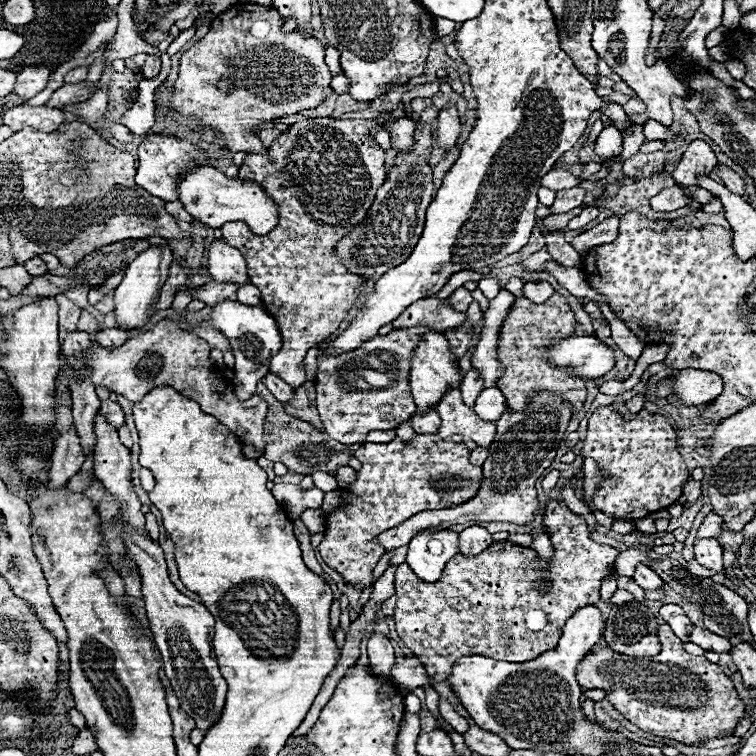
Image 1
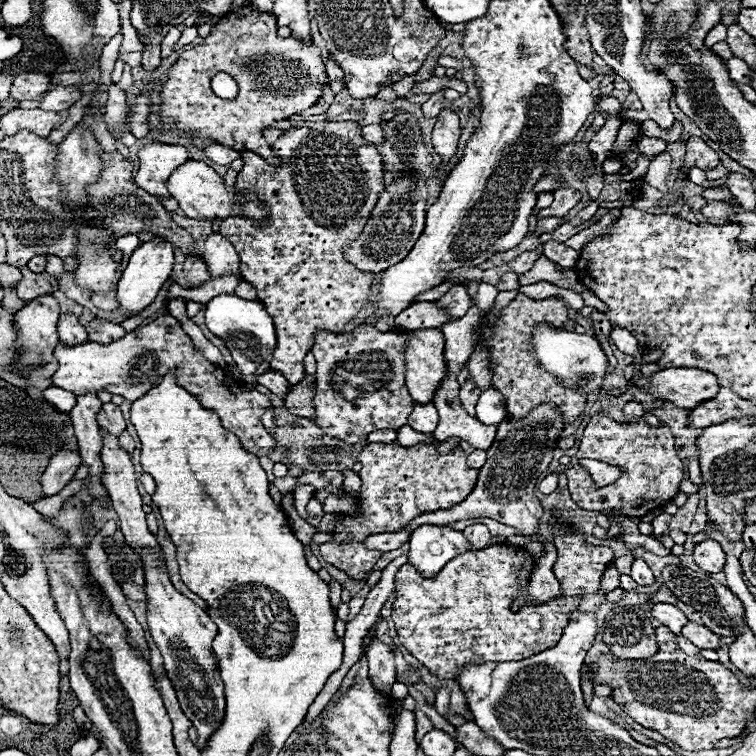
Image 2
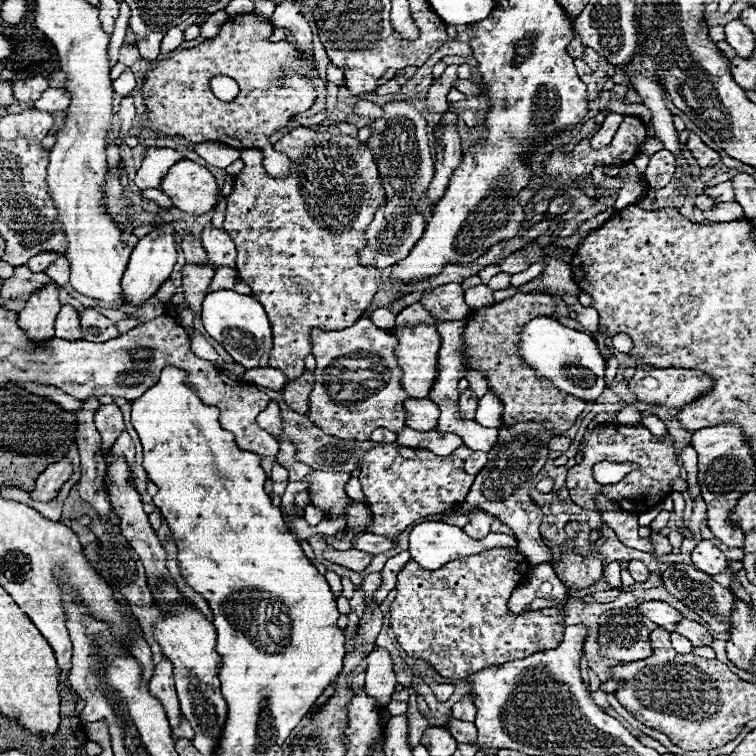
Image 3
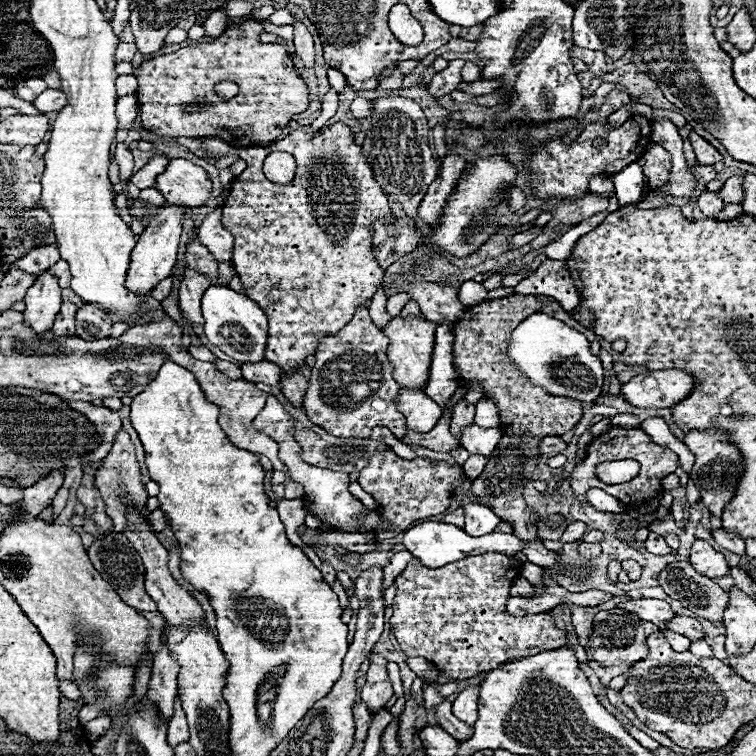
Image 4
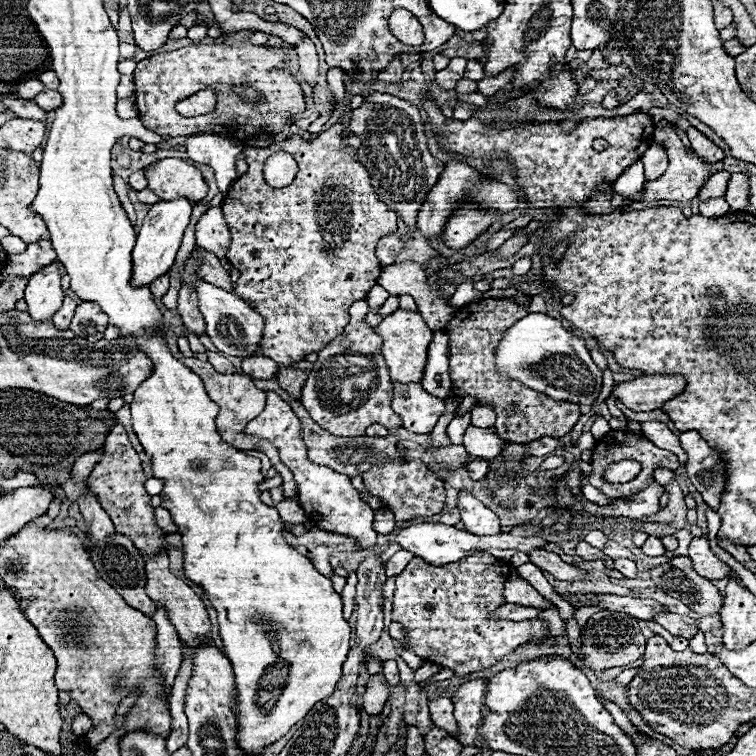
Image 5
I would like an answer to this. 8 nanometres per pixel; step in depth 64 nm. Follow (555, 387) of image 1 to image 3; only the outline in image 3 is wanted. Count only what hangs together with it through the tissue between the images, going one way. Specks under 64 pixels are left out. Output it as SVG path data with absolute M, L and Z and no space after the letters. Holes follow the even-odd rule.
M514 294L502 302L472 310L466 320L466 328L462 334L462 352L464 352L464 366L468 370L478 370L488 380L488 388L500 398L504 412L502 420L504 426L514 426L518 422L542 422L552 424L556 436L562 436L566 430L572 428L576 418L584 410L584 400L564 394L556 390L550 382L536 378L536 374L528 368L528 364L518 356L516 344L522 326L536 316L554 316L554 298L548 294Z

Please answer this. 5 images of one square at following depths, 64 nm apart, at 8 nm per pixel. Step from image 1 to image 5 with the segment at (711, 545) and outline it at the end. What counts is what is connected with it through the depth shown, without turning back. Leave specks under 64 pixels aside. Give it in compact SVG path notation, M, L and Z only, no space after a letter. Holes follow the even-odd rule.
M696 536L690 546L688 546L688 556L692 558L694 562L694 570L698 574L702 574L702 578L710 578L710 580L720 580L720 578L726 578L730 574L730 566L726 566L724 562L720 562L710 546L708 546L708 540L702 538L702 536Z

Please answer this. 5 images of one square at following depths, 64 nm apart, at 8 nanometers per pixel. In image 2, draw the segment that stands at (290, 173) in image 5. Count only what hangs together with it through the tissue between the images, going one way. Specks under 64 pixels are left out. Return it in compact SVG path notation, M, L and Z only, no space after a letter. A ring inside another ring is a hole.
M254 6L224 14L212 34L202 44L182 52L168 68L168 74L160 78L160 122L174 124L192 138L210 138L238 152L252 150L270 166L280 168L282 162L272 154L262 132L314 106L320 100L322 84L328 82L328 76L316 46L302 44L296 38L278 38L276 30L274 14L258 12ZM216 72L226 72L238 82L240 92L234 100L222 100L212 92L210 80Z

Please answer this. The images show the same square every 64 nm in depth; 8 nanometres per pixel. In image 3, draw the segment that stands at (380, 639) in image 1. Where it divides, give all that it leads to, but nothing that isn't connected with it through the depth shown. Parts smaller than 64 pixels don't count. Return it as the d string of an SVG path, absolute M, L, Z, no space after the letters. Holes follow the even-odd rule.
M376 648L368 654L368 670L364 692L378 702L380 708L390 704L390 696L396 686L396 676L392 670L392 660L384 648Z

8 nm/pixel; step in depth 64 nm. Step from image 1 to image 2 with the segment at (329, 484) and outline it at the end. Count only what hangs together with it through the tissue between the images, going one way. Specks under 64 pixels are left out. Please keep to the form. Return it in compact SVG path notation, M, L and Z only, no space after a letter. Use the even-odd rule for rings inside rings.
M318 472L305 473L298 478L296 486L302 484L309 484L313 486L316 490L321 490L326 487L327 480L321 476Z

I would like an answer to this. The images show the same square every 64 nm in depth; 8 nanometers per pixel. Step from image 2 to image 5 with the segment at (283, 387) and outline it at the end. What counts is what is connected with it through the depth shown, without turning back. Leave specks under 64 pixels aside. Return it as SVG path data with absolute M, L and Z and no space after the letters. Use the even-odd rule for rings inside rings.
M254 354L254 356L242 358L240 366L242 366L246 376L258 378L258 380L270 380L278 372L278 364L272 362L270 358L266 358L266 356L262 356L262 354Z

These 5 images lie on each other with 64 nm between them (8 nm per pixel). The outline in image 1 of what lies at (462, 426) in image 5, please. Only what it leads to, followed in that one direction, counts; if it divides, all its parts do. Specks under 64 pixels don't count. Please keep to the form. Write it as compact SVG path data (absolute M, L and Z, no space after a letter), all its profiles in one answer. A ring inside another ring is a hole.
M470 370L470 372L468 372L466 376L464 376L462 384L460 384L460 392L462 392L462 400L466 402L466 406L474 408L474 402L476 402L478 394L480 394L482 390L484 390L484 384L482 384L482 380L480 380L478 372L476 372L476 370Z

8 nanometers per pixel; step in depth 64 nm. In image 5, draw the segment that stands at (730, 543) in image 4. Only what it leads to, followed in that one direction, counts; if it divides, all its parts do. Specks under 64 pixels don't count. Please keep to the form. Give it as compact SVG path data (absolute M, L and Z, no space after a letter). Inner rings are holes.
M718 540L718 546L728 550L740 564L750 562L750 554L748 554L748 550L744 546L738 546L738 544L732 544L732 542L724 542L724 540Z

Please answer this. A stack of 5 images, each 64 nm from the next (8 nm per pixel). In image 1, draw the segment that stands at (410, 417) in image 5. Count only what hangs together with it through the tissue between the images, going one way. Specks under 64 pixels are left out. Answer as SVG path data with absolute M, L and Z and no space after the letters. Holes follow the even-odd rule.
M428 410L426 414L414 414L410 418L412 428L416 430L416 434L436 434L440 428L440 416L436 410Z

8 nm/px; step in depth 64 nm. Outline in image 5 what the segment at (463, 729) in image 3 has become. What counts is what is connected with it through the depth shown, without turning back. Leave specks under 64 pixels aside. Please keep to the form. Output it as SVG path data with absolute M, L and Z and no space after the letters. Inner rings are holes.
M442 696L442 698L432 700L428 704L428 710L430 710L434 726L438 726L440 730L446 730L450 736L458 736L458 724L452 716L452 700L450 698Z

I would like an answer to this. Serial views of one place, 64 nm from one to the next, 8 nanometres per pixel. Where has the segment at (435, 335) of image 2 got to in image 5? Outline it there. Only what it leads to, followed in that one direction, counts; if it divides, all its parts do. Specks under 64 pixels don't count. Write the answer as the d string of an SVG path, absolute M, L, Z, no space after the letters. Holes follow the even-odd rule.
M398 308L394 314L386 316L378 326L374 326L374 332L378 336L382 336L380 352L386 360L386 366L390 370L392 380L396 380L396 382L420 382L422 380L422 370L426 366L426 350L430 346L432 334L434 334L424 324L422 316L418 312Z

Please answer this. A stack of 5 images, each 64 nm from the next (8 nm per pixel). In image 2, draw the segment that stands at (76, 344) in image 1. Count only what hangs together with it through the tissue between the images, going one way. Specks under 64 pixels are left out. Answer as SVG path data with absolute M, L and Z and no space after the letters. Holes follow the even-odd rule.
M74 314L60 316L60 322L58 322L58 338L62 342L66 342L66 344L82 344L82 342L88 342L86 330L84 330L84 326L78 322L78 318Z

